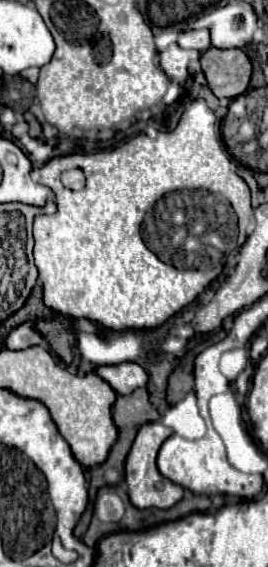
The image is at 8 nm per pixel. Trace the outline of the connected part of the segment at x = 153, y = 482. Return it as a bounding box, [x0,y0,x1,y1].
[124,422,184,510]

